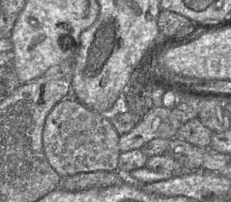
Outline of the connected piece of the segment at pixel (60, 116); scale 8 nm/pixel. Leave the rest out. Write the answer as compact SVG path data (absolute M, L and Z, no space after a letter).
M66 97L48 114L43 129L43 149L52 168L62 177L84 172L117 171L120 135L104 114L95 112L75 97Z

